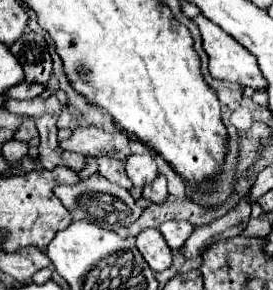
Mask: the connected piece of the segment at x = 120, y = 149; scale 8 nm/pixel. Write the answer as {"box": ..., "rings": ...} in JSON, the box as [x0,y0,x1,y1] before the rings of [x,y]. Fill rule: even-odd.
{"box":[61,127,131,161],"rings":[[[79,127],[73,131],[73,135],[61,143],[61,149],[75,151],[81,155],[113,155],[115,159],[125,161],[131,155],[129,139],[125,133],[107,133],[99,127]]]}

